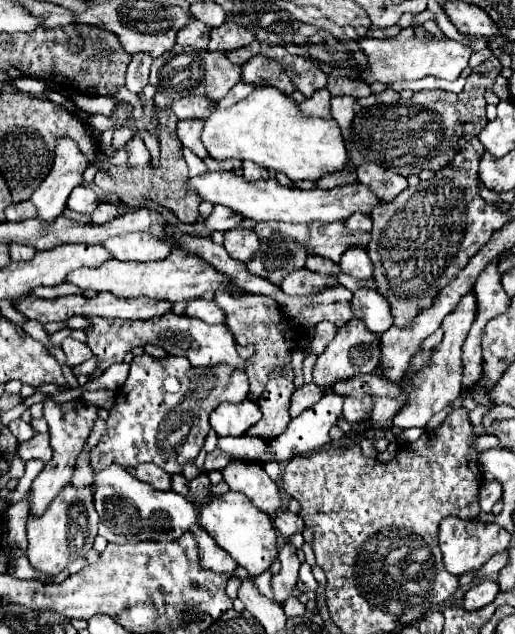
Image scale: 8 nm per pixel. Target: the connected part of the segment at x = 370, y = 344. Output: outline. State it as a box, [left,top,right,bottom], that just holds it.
[313,319,381,389]

